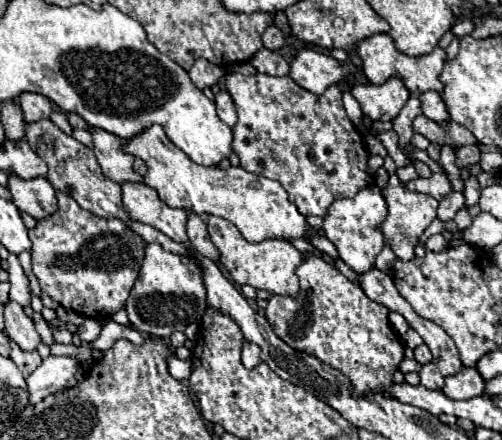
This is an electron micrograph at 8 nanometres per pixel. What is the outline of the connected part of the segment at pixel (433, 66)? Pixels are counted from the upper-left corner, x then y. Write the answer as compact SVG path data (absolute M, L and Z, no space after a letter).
M382 33L382 35L372 35L372 37L356 43L356 53L362 57L362 71L364 71L364 75L368 77L370 83L382 85L390 77L398 77L398 79L404 81L408 91L414 93L414 95L422 95L426 91L442 93L442 89L444 89L444 83L440 81L440 73L442 73L442 67L444 67L448 57L446 57L446 51L442 47L436 47L428 55L410 57L410 55L404 55L404 53L400 53L396 49L396 45L394 45L390 35Z

